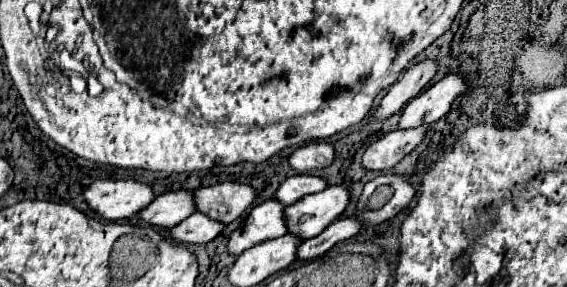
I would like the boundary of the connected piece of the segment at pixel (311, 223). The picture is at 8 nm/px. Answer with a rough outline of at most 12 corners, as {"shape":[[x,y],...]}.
{"shape":[[328,186],[284,210],[288,232],[318,236],[350,204]]}

